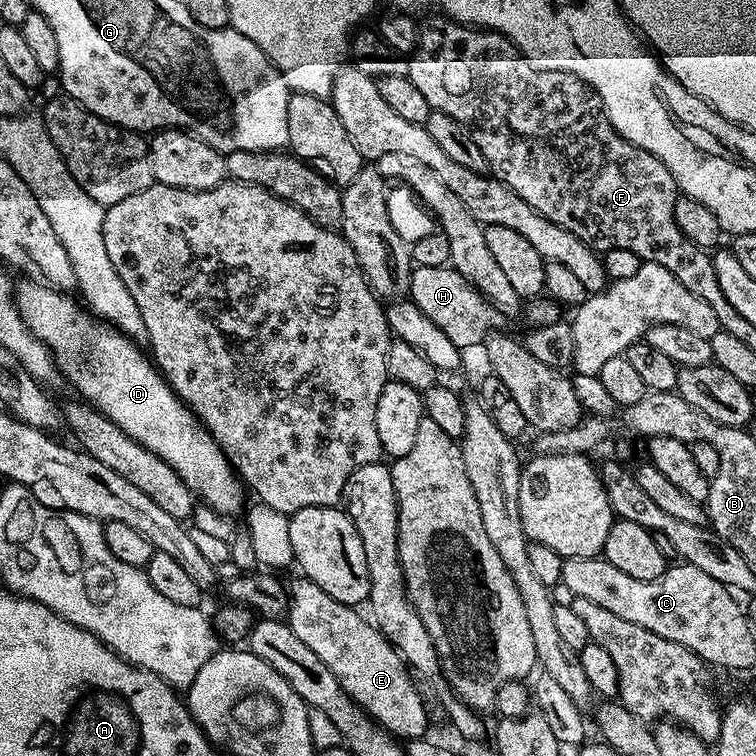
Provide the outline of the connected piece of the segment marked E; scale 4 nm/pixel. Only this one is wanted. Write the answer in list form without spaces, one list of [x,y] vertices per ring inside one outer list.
[[[299,578],[287,585],[286,622],[326,662],[340,680],[345,692],[365,709],[380,727],[396,738],[420,736],[428,728],[428,712],[418,689],[412,685],[413,673],[400,653],[389,644],[371,619],[359,616],[355,607],[330,598],[313,580]]]

